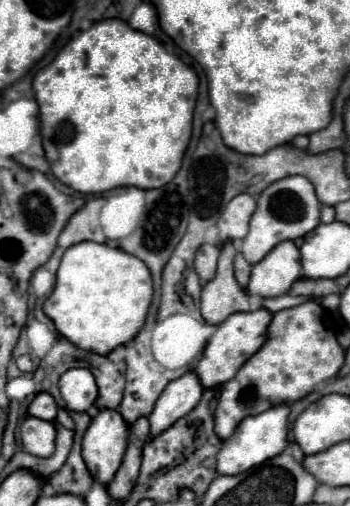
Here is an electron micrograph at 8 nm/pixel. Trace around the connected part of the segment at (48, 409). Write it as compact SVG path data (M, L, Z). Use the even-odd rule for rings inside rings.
M38 393L34 397L34 401L30 403L30 407L28 407L28 413L32 417L44 419L44 421L54 421L56 411L58 411L58 405L56 405L56 401L54 401L54 397L50 393Z

